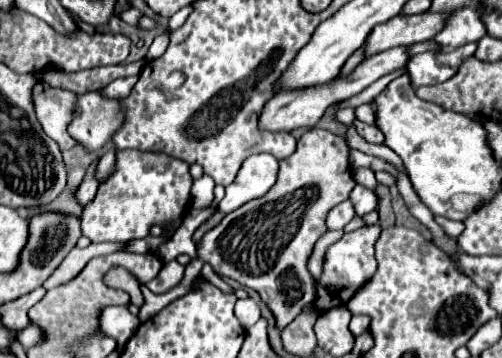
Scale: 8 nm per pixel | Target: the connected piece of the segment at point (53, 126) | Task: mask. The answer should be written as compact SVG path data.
M44 81L32 87L32 103L36 117L48 137L52 137L60 149L70 149L76 143L70 139L66 127L72 121L72 103L76 95L66 89L54 89Z

